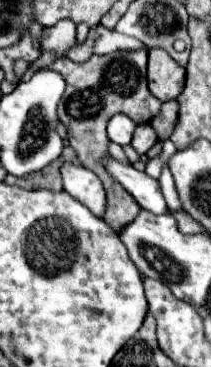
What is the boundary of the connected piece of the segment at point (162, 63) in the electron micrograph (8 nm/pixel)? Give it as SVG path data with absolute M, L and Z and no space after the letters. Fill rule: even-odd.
M149 50L149 68L147 68L149 90L161 102L173 100L183 92L185 68L179 66L165 50Z

